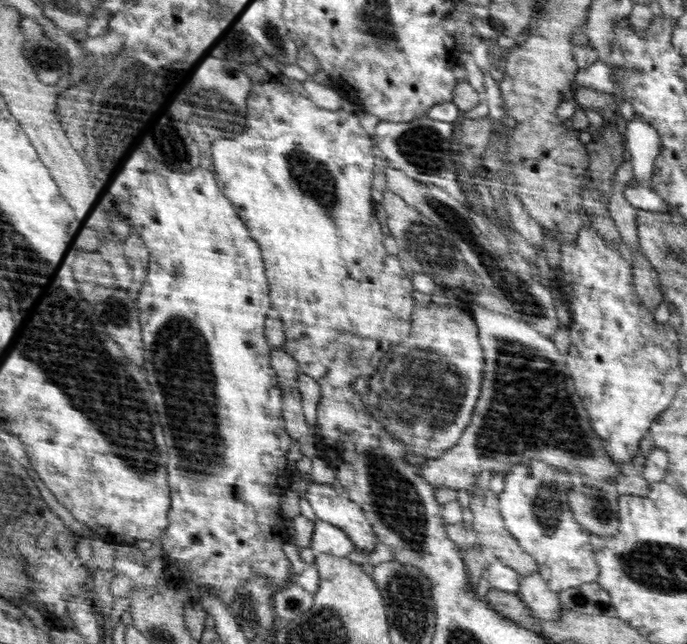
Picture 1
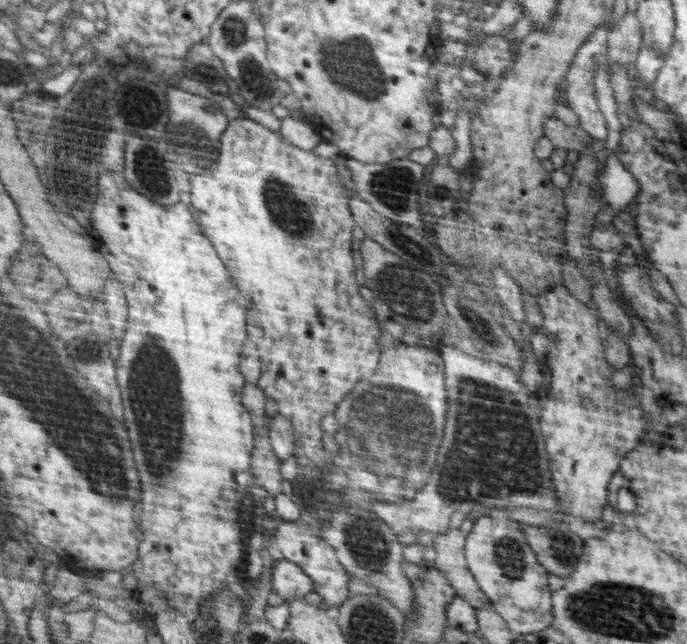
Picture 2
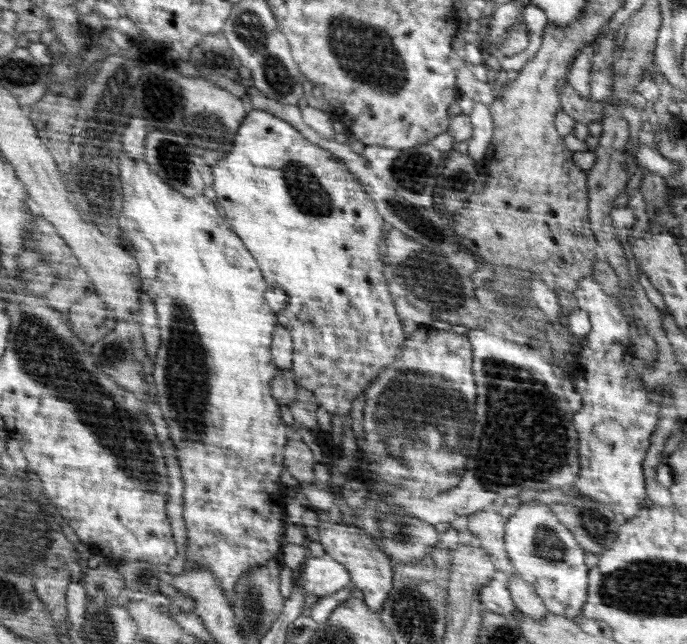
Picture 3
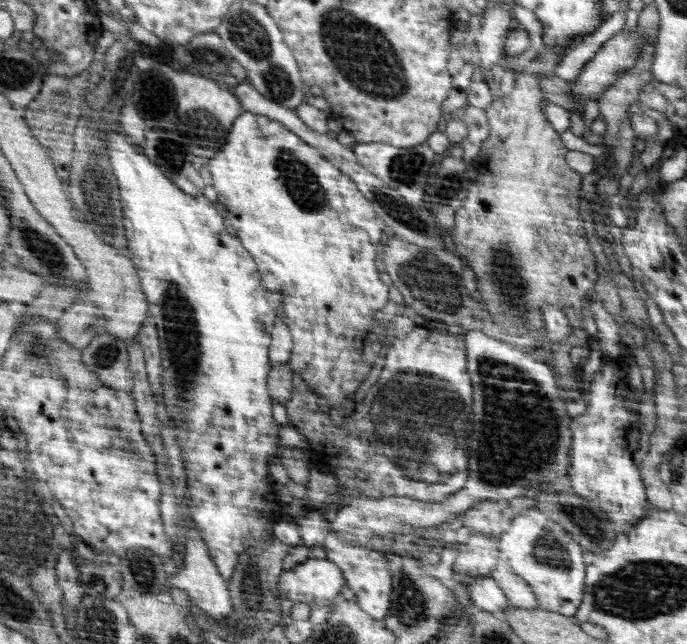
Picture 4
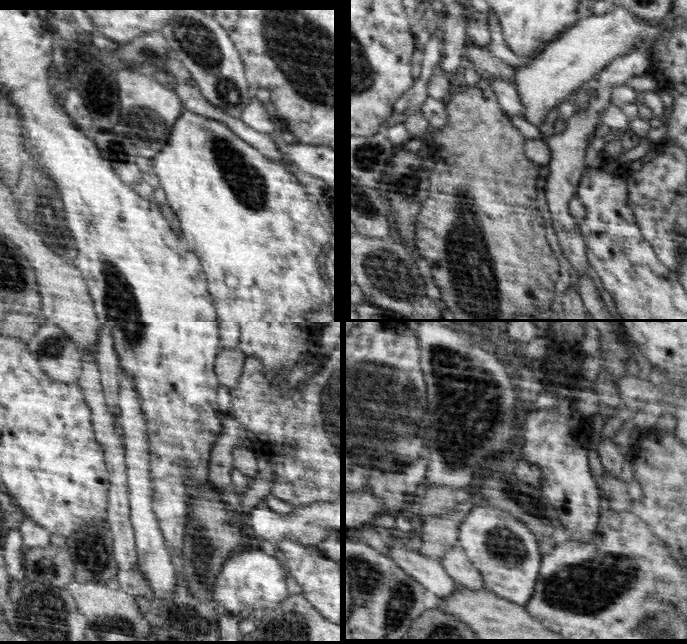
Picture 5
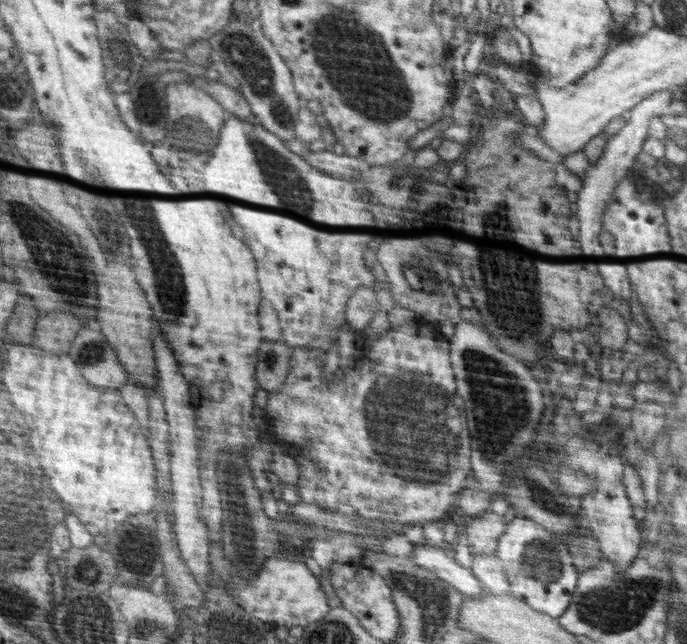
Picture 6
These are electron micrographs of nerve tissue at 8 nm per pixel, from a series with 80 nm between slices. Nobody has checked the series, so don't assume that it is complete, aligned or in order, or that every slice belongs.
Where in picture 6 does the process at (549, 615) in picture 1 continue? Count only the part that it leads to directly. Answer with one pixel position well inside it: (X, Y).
(487, 569)

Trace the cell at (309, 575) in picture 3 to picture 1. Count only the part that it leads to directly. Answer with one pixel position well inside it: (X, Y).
(328, 538)

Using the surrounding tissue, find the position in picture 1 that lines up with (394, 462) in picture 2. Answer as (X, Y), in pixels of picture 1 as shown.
(426, 423)

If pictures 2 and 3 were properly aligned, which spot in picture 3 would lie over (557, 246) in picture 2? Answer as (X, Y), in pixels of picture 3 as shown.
(584, 226)

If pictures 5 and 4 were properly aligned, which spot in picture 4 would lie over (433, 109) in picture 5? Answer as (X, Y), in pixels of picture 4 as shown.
(469, 119)

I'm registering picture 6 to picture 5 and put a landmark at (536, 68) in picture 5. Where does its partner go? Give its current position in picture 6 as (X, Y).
(571, 93)

